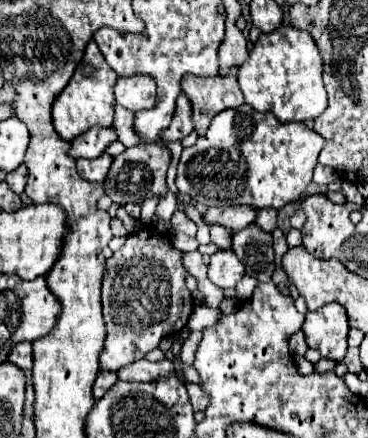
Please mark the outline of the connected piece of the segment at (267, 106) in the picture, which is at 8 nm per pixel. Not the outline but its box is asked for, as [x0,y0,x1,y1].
[238,24,328,122]

